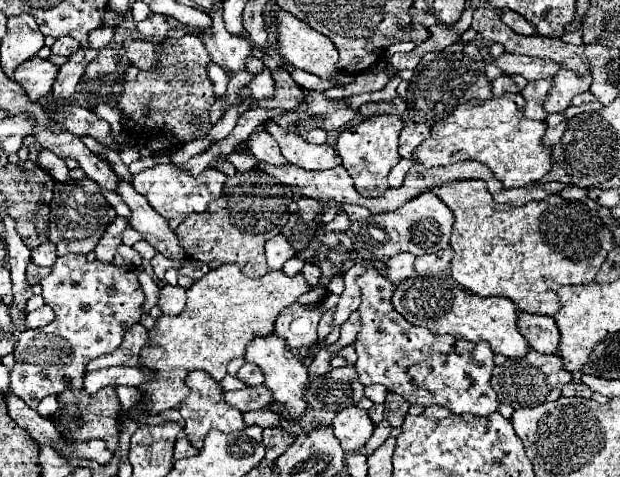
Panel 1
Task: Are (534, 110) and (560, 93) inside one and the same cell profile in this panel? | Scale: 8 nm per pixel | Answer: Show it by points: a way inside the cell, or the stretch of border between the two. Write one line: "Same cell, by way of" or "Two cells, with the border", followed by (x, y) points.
Two cells, with the border (547, 114), (547, 111), (544, 109), (544, 101), (546, 101), (548, 95), (550, 94), (550, 89), (552, 89), (554, 78)

